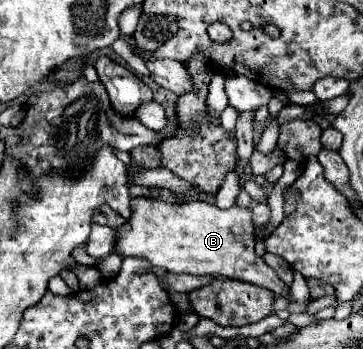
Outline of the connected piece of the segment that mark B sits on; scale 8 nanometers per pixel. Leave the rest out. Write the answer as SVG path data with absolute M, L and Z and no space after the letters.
M137 196L137 198L131 198L131 216L127 218L127 222L123 226L117 228L117 238L115 238L113 250L115 250L115 254L121 254L121 256L143 258L151 266L163 268L167 272L195 274L195 276L217 274L217 276L237 278L237 280L243 280L243 282L251 282L251 284L269 288L275 294L275 298L284 296L288 299L289 314L303 314L311 298L301 304L292 301L291 289L283 284L283 280L279 280L279 276L273 272L273 268L269 268L263 262L263 258L259 258L255 254L253 234L255 234L255 226L251 222L251 210L249 208L233 206L233 208L221 210L215 204L209 204L205 200L189 200L189 202L181 202L181 204L171 204L171 202L163 202L163 200L155 200L155 198Z

